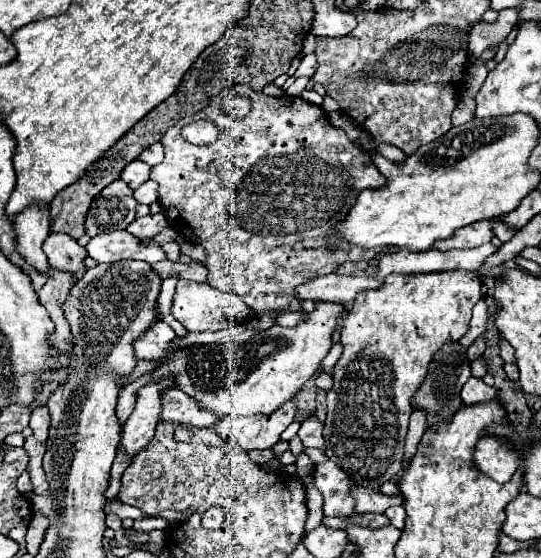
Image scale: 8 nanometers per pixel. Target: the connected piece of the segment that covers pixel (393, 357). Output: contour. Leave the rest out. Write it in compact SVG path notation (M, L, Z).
M442 271L438 275L418 275L418 277L412 277L412 279L404 279L404 275L390 275L386 279L386 287L380 287L380 289L372 289L372 291L362 291L354 303L352 303L352 309L348 311L348 315L342 319L342 347L344 347L344 353L342 357L338 359L334 371L332 371L332 377L334 377L334 385L332 389L328 391L328 399L326 399L326 405L328 405L328 417L326 417L326 423L324 423L324 439L326 439L326 457L332 459L334 463L338 463L346 473L350 473L350 479L358 485L366 485L366 487L372 487L372 489L380 489L386 481L390 481L394 475L398 475L402 471L402 457L404 457L404 439L406 439L406 433L408 433L408 419L412 415L412 397L416 393L416 389L422 385L422 381L426 379L428 375L428 367L434 359L434 355L440 351L440 347L444 343L454 343L454 341L460 341L466 331L468 331L468 323L470 323L470 317L472 317L472 307L480 301L482 297L482 291L480 291L480 281L478 281L478 271Z

